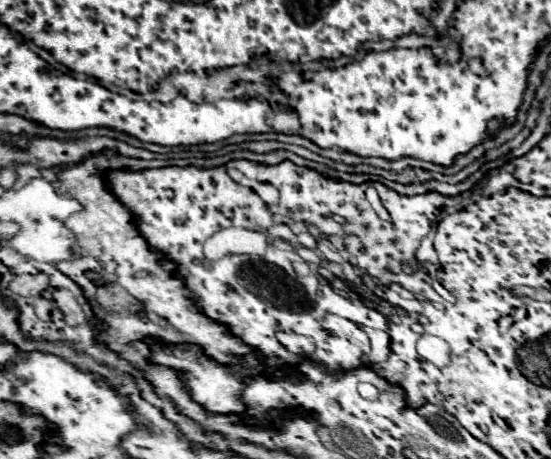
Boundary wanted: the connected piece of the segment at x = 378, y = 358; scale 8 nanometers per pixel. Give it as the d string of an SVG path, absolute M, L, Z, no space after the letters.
M369 327L364 328L364 330L371 342L371 352L362 356L362 364L372 366L376 363L385 361L390 355L390 350L388 348L390 341L389 335L384 331Z

